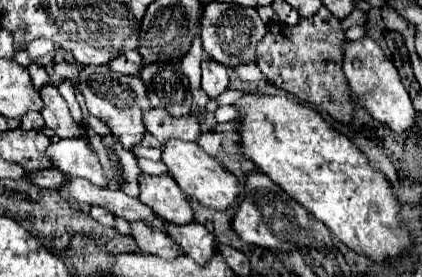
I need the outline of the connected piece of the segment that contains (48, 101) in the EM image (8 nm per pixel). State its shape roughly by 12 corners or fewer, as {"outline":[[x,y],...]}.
{"outline":[[43,85],[41,115],[61,139],[81,129],[71,119],[67,101],[55,85]]}

